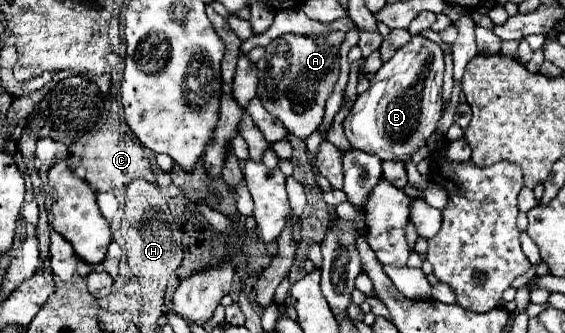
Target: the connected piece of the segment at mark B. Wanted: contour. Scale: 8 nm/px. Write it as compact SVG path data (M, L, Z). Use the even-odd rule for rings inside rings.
M412 36L412 40L398 48L396 54L382 64L382 68L372 76L370 88L358 96L350 114L344 120L344 132L352 148L376 154L380 160L410 160L410 156L426 146L426 140L434 134L438 120L442 118L442 76L444 76L444 52L438 44L426 40L424 36Z

